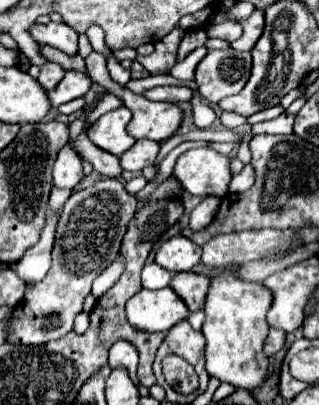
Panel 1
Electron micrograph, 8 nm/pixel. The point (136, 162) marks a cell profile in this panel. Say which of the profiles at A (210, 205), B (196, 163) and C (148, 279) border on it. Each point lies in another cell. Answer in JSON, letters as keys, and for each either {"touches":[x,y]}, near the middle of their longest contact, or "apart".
{"A":"apart","B":"apart","C":"apart"}

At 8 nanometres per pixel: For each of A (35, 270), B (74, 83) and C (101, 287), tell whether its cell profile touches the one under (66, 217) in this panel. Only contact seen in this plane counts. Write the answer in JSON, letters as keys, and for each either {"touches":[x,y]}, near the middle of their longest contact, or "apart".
{"A":{"touches":[51,252]},"B":"apart","C":{"touches":[102,272]}}

